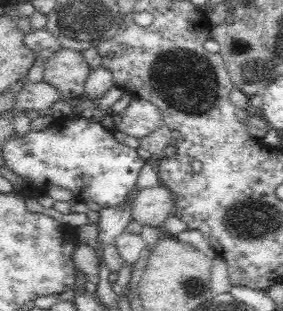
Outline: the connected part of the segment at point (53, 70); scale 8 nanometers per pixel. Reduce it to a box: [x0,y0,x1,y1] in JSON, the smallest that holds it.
[43,48,90,101]

